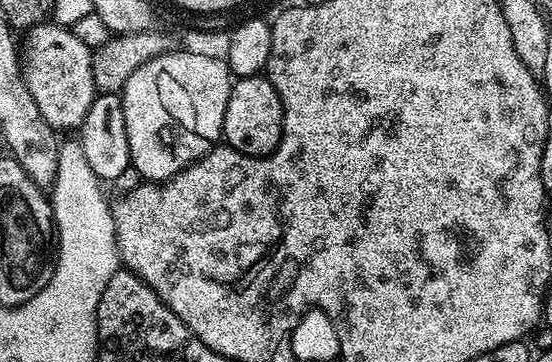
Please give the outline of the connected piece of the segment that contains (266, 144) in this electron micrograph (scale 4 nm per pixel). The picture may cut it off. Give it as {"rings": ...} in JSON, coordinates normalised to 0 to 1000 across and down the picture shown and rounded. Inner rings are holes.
{"rings":[[[482,207],[442,210],[428,218],[418,238],[415,282],[404,318],[404,373],[409,406],[429,414],[438,431],[489,431],[513,378],[513,285],[502,249]]]}

